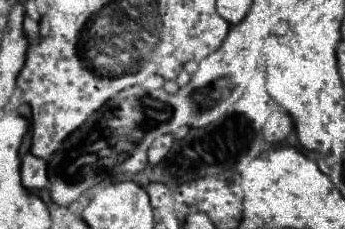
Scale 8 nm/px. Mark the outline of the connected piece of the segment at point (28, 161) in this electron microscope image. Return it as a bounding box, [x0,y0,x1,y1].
[20,153,48,189]

